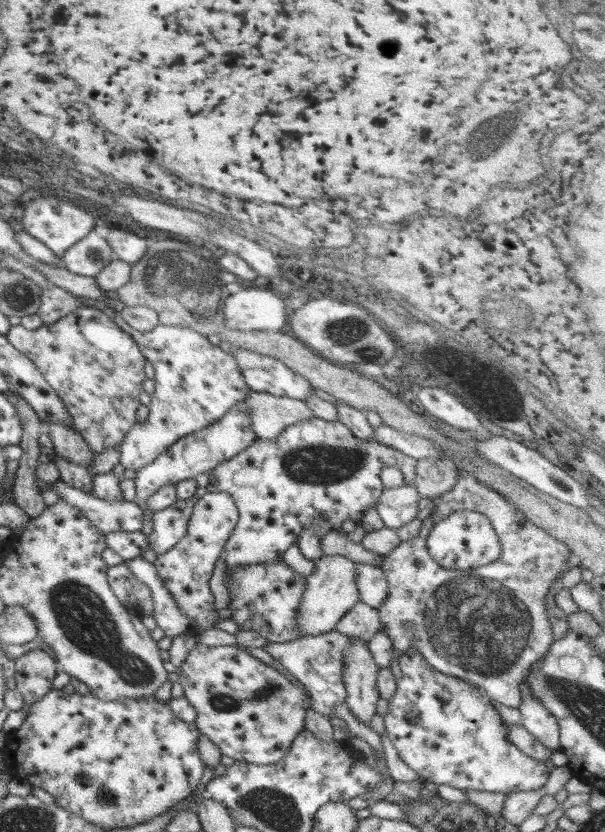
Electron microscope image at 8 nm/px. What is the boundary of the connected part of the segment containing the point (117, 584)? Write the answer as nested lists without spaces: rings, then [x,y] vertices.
[[[114,565],[107,570],[107,581],[116,598],[131,615],[142,619],[153,613],[154,601],[150,589],[125,565]]]

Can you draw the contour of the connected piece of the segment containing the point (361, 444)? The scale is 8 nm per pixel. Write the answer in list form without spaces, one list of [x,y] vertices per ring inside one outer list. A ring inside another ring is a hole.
[[[311,418],[310,420],[300,421],[296,424],[287,426],[276,438],[274,444],[270,441],[262,441],[260,439],[255,440],[247,449],[240,451],[240,454],[236,454],[235,457],[231,459],[225,460],[221,462],[216,468],[209,470],[208,472],[204,472],[201,475],[198,474],[194,479],[197,482],[196,492],[186,500],[178,499],[176,503],[172,506],[168,506],[164,508],[164,510],[157,511],[152,515],[152,533],[147,536],[148,548],[151,548],[156,552],[157,555],[164,554],[168,552],[173,546],[176,546],[176,543],[184,538],[185,532],[187,531],[187,524],[190,520],[191,514],[193,513],[193,508],[196,502],[200,500],[200,497],[203,494],[208,492],[225,492],[228,493],[231,497],[233,497],[235,505],[239,510],[239,519],[235,529],[232,530],[232,535],[230,535],[230,539],[228,539],[227,543],[224,545],[224,560],[226,560],[227,564],[227,574],[228,579],[226,579],[226,587],[228,588],[228,592],[231,589],[231,582],[233,581],[233,572],[243,566],[246,565],[257,565],[264,563],[273,563],[279,560],[283,560],[282,555],[290,548],[290,545],[297,542],[298,538],[300,538],[300,534],[304,534],[304,529],[312,529],[312,532],[318,536],[318,540],[322,540],[330,530],[336,530],[336,532],[341,532],[341,524],[346,522],[347,520],[360,521],[363,517],[363,514],[370,508],[375,507],[377,505],[378,499],[383,491],[382,481],[380,481],[380,472],[384,466],[394,466],[394,468],[398,468],[400,472],[403,474],[403,480],[406,484],[415,486],[415,478],[416,478],[416,465],[417,460],[412,458],[411,456],[402,454],[399,450],[394,449],[393,447],[386,446],[384,443],[372,439],[372,438],[356,438],[354,434],[352,434],[351,430],[348,430],[348,427],[345,424],[342,424],[339,420],[336,422],[328,422],[322,420],[321,418]],[[212,476],[216,476],[216,482],[210,482],[210,478]]]

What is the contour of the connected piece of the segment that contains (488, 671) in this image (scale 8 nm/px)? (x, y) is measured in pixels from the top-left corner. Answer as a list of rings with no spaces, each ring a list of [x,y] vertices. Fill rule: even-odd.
[[[458,469],[452,490],[434,497],[433,501],[435,513],[423,521],[418,536],[401,542],[390,554],[383,555],[379,564],[389,590],[379,608],[380,620],[385,624],[384,632],[396,651],[416,649],[438,672],[467,680],[471,685],[478,686],[479,690],[485,690],[488,699],[518,709],[522,700],[521,684],[532,664],[544,658],[554,642],[544,596],[562,572],[576,566],[577,559],[563,542],[556,541],[545,530],[532,524],[503,494],[490,490],[465,470]],[[458,510],[472,510],[486,515],[501,542],[501,555],[494,562],[476,569],[448,570],[430,556],[427,539],[433,524]]]

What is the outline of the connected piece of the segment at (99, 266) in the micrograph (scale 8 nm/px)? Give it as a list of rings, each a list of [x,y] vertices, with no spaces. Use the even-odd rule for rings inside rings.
[[[93,230],[64,253],[63,264],[73,274],[96,277],[115,259],[108,242]]]

